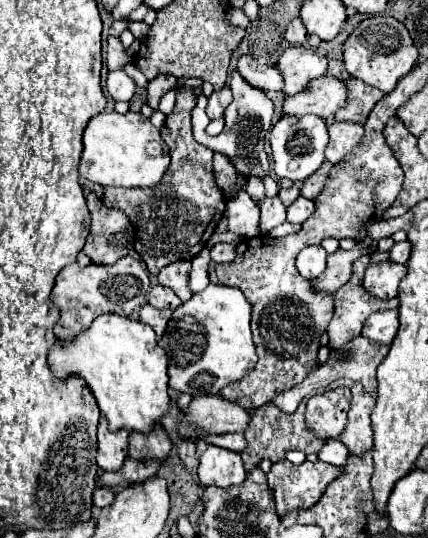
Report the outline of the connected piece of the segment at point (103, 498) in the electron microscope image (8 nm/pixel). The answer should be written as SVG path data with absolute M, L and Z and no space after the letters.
M98 488L94 490L94 506L96 508L104 508L115 499L114 492L110 488Z

